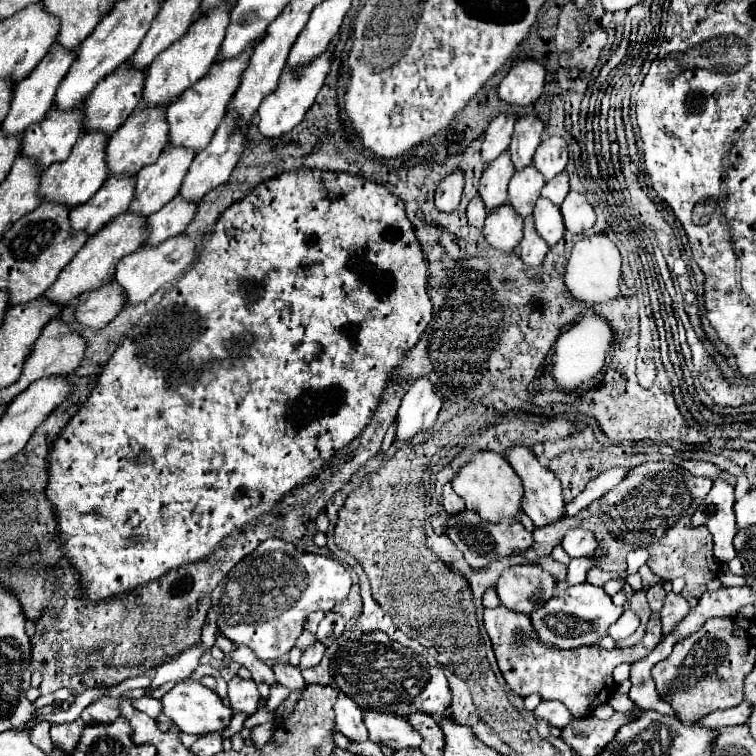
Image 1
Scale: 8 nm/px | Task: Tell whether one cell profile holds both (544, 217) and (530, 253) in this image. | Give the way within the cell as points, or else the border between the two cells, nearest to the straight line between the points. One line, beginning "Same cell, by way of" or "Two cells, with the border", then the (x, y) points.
Two cells, with the border (532, 216), (535, 231), (541, 236), (541, 239), (543, 239), (543, 241), (545, 241), (545, 243), (547, 243), (549, 247)

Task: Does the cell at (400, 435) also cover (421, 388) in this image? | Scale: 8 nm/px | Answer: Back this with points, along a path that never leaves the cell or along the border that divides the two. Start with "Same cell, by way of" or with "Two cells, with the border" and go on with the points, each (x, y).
Same cell, by way of (412, 408)

